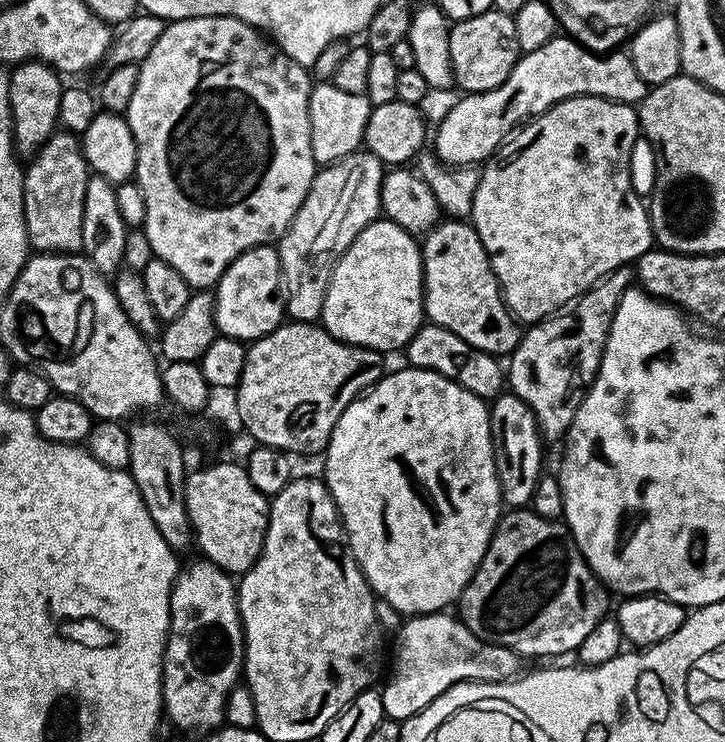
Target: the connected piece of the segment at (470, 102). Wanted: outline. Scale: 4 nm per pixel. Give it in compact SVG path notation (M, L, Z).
M557 34L553 40L546 42L546 46L523 53L502 86L461 95L461 100L434 128L434 154L449 166L476 166L493 156L496 149L521 125L541 116L558 102L572 96L601 96L604 100L619 100L621 104L636 106L643 100L649 87L642 74L634 70L634 62L627 51L597 54L589 52L567 35Z

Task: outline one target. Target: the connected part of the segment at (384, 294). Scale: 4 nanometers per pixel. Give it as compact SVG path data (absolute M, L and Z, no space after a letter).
M377 218L370 226L366 226L366 230L362 230L362 234L358 234L358 238L354 238L354 242L340 255L340 261L334 266L332 277L326 290L322 327L324 327L335 340L340 340L343 344L357 344L359 348L373 348L373 350L381 354L389 354L388 352L394 351L395 348L400 348L400 350L407 349L410 338L414 338L414 334L418 334L418 330L425 323L425 320L424 253L421 245L418 243L417 237L413 235L413 233L402 230L402 226L398 226L395 222L387 218Z

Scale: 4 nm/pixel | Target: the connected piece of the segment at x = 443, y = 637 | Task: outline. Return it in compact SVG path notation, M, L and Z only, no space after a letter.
M447 611L427 612L425 616L414 616L405 619L395 633L395 636L397 636L396 649L392 652L392 673L389 674L384 688L379 689L387 719L401 722L408 720L414 714L418 714L418 710L430 706L430 702L434 702L434 698L438 698L438 694L442 694L442 690L450 690L450 686L454 686L458 682L477 680L478 682L497 684L498 682L514 680L521 675L522 657L514 650L478 638L466 627L463 620L455 615L452 615L453 617L448 615Z

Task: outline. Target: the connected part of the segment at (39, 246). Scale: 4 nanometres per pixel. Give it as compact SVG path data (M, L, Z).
M57 130L31 157L24 173L24 221L28 243L37 253L76 254L82 249L82 202L90 169L81 141L71 132Z

